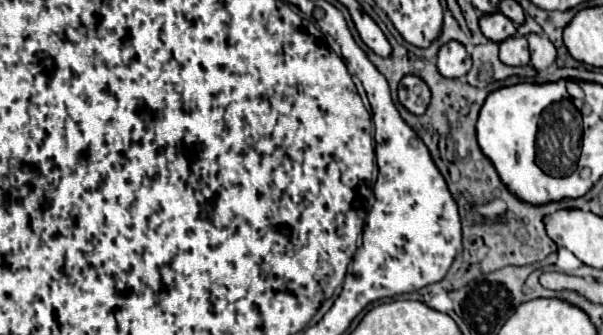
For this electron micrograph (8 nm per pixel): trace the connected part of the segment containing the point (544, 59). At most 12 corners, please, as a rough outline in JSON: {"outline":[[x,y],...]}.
{"outline":[[528,34],[532,64],[546,70],[556,48],[546,36]]}

